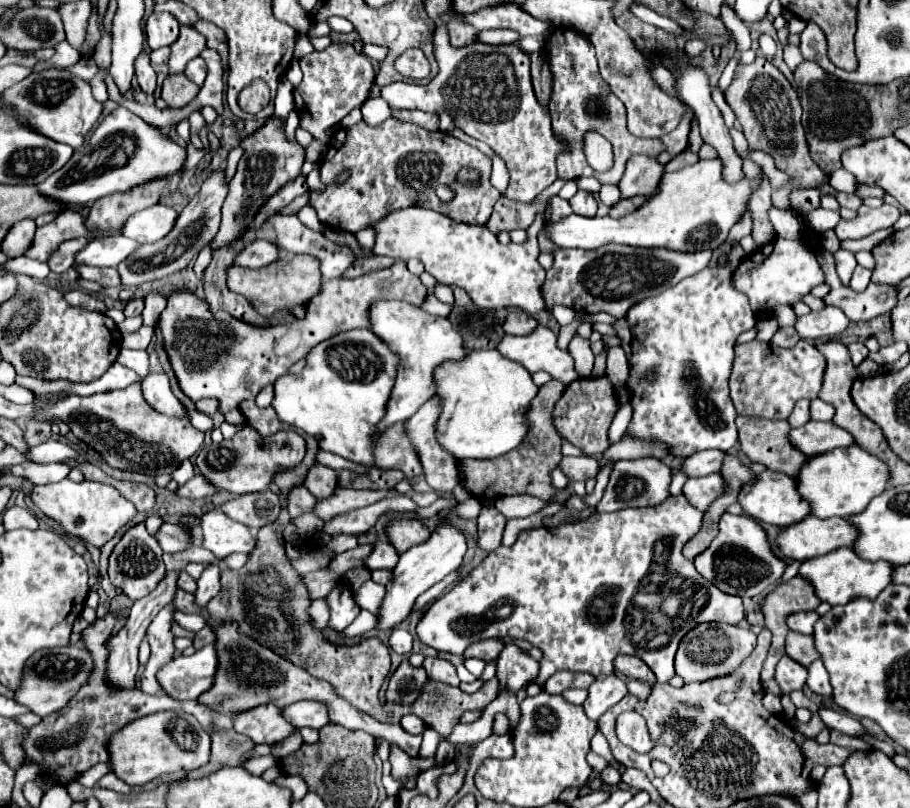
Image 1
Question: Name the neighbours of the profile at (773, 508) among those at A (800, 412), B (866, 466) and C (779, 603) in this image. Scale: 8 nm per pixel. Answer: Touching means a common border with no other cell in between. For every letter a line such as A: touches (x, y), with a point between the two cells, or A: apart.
A: apart
B: touches (803, 496)
C: apart

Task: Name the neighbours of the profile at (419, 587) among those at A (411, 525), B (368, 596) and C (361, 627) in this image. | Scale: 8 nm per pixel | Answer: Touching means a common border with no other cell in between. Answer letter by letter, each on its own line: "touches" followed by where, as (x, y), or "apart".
A: touches (416, 544)
B: touches (383, 599)
C: touches (377, 620)

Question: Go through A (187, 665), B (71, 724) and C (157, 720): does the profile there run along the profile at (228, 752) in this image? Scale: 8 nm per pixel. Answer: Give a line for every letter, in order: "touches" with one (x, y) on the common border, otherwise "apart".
A: apart
B: touches (221, 729)
C: touches (209, 755)

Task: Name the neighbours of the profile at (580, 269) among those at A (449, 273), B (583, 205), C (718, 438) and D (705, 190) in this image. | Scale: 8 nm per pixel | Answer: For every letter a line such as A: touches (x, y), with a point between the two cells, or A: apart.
A: touches (541, 290)
B: apart
C: touches (662, 291)
D: touches (634, 246)

